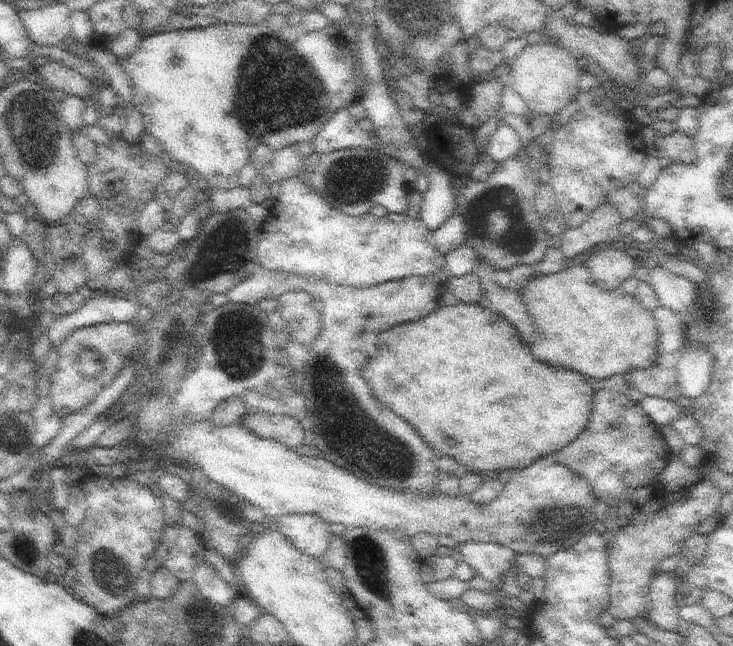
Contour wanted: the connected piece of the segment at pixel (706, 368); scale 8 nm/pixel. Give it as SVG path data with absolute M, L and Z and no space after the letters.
M691 344L689 350L685 348L679 354L681 354L681 358L675 364L677 386L681 390L681 396L697 400L707 390L707 386L711 384L715 358L707 350L707 346L699 348L697 344Z

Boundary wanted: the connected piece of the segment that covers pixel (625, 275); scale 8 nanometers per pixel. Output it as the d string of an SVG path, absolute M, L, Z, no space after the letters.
M597 250L587 264L595 284L605 290L617 290L637 274L637 260L621 250Z

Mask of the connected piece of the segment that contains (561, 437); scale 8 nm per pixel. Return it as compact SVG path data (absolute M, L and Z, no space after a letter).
M441 304L423 320L381 332L379 356L363 366L361 376L371 384L377 400L417 428L437 458L453 456L467 466L467 472L525 470L545 456L555 456L583 434L591 420L595 392L585 376L539 362L531 354L531 342L523 342L515 324L491 308L481 308L481 304Z

